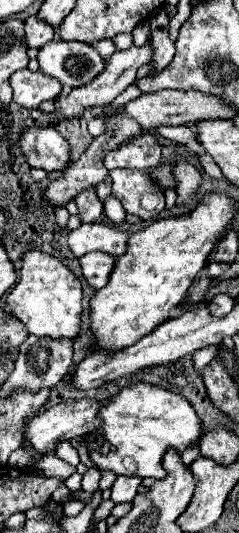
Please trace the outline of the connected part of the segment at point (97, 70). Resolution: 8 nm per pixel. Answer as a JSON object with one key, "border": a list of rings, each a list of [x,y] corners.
{"border":[[[52,41],[40,49],[38,61],[42,73],[70,89],[88,85],[106,69],[100,53],[92,45],[78,41]]]}

